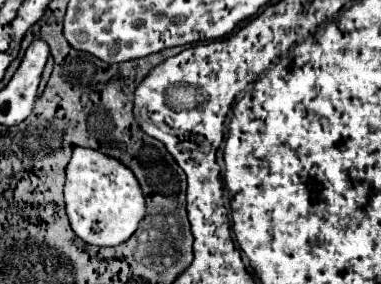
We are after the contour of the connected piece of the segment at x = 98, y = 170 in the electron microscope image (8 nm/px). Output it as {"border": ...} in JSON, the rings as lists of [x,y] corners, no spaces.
{"border":[[[75,149],[67,165],[65,203],[71,229],[89,245],[115,247],[125,243],[145,217],[143,189],[119,159],[107,157],[97,149]]]}

